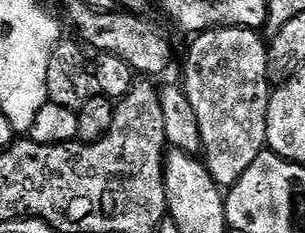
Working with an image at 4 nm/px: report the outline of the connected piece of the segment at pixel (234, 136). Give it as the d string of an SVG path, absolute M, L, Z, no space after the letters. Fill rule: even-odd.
M226 24L194 35L190 41L181 87L193 106L200 125L202 161L219 187L230 188L237 184L237 180L241 180L241 176L245 176L253 160L257 160L257 156L264 153L267 146L267 117L273 89L267 78L267 42L258 30L246 30Z

